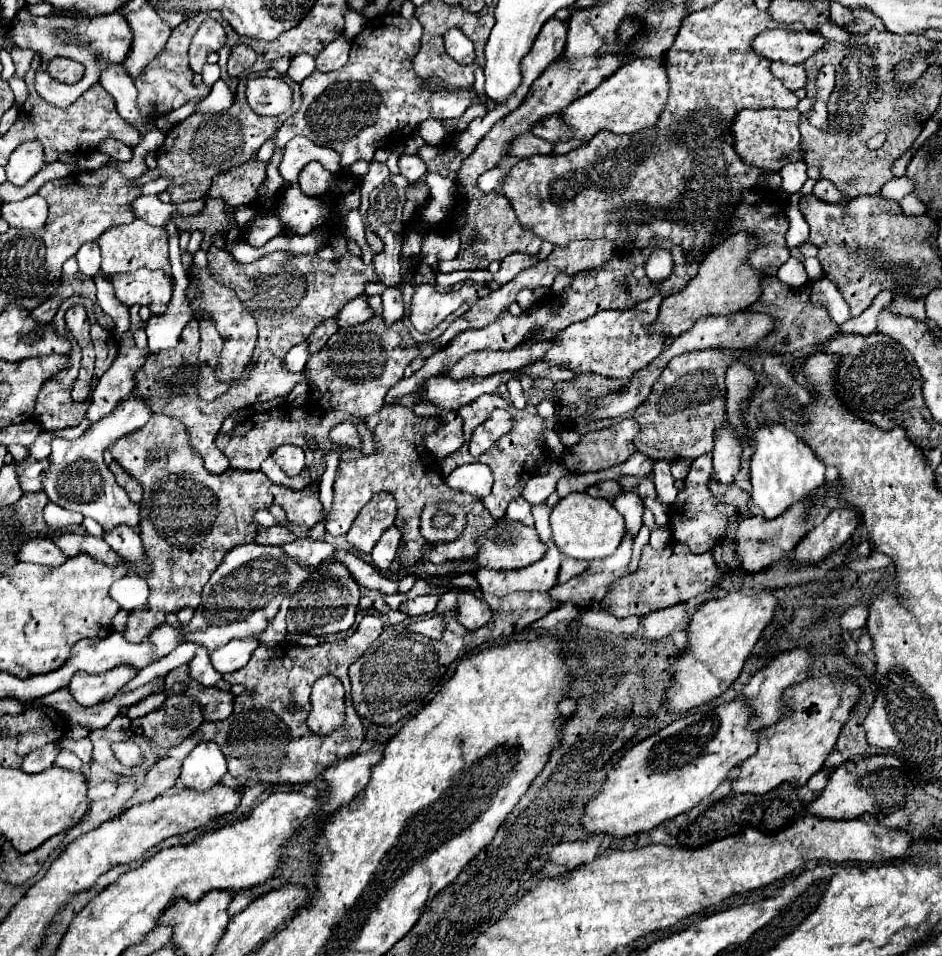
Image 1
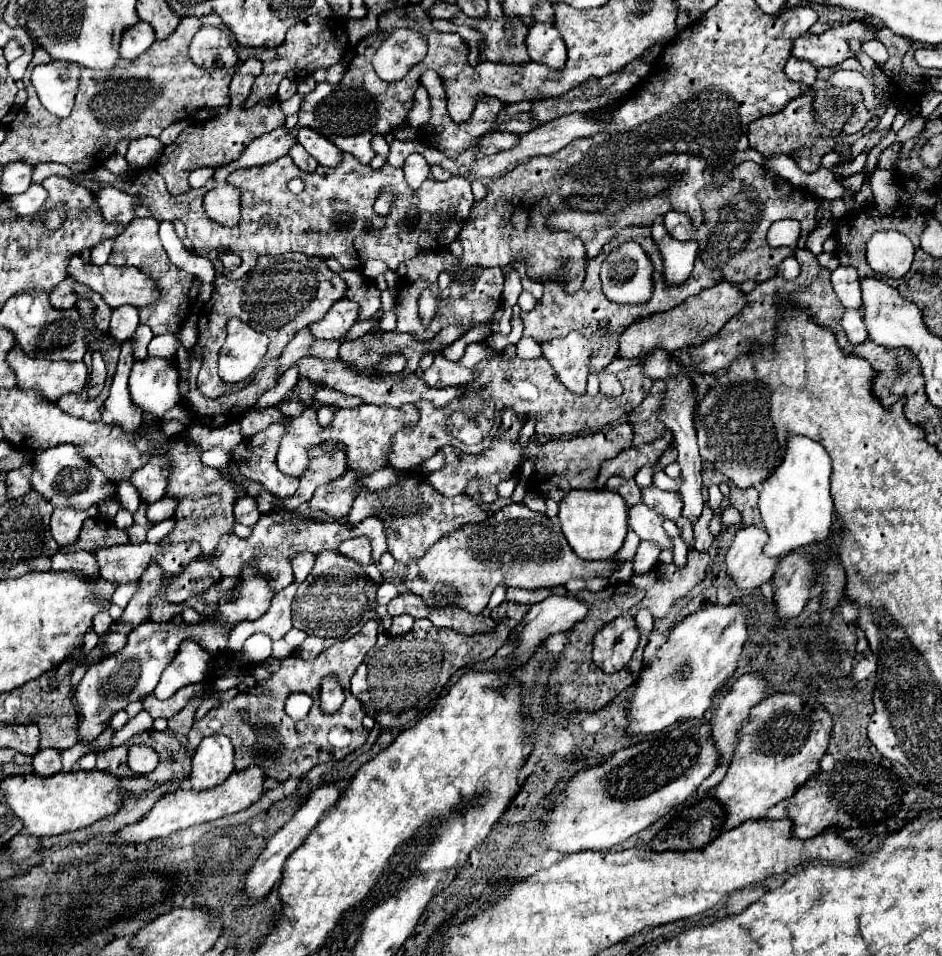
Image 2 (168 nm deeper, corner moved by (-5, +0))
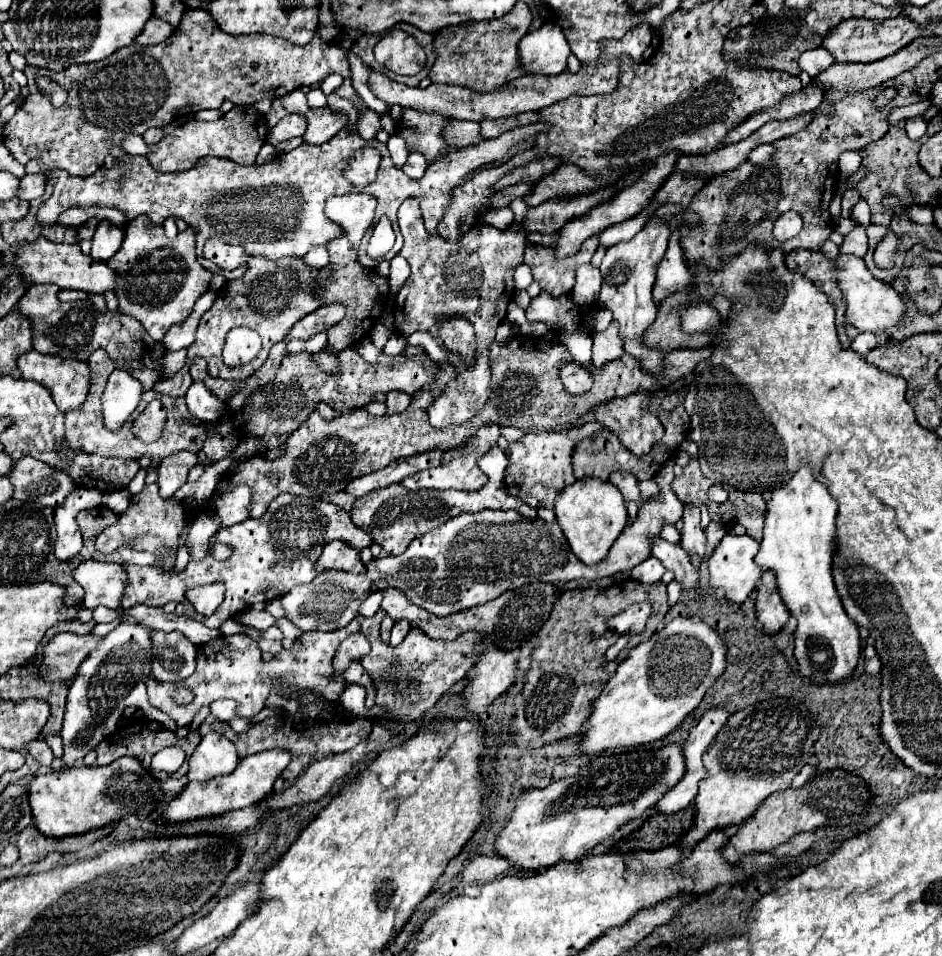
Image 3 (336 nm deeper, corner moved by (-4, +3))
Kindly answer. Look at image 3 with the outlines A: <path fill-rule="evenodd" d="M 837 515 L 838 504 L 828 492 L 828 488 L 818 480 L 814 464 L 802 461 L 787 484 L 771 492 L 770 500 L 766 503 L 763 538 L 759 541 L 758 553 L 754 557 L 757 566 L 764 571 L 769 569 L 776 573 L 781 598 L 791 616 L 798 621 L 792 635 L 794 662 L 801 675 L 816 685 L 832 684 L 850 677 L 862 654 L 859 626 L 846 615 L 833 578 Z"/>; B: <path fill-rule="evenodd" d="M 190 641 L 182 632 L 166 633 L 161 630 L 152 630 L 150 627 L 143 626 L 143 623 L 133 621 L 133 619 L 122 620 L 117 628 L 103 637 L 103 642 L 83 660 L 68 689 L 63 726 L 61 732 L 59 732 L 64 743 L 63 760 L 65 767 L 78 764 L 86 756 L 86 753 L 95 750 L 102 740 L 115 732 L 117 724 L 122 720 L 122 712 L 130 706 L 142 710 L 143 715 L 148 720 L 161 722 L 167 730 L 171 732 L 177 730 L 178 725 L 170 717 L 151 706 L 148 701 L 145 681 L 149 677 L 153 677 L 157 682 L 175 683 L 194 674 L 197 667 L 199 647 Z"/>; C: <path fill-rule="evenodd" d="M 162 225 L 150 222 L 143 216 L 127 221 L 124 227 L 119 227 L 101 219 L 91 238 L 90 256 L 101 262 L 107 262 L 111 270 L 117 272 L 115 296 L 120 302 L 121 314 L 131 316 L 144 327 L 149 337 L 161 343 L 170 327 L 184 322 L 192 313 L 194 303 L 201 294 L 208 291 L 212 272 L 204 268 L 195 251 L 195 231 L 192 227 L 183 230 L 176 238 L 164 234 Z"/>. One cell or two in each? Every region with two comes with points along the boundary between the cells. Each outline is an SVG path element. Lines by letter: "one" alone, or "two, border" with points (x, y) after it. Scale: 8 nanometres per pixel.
A: one
B: two, border (153, 630), (151, 632), (151, 676)
C: two, border (123, 227), (122, 241), (107, 261)

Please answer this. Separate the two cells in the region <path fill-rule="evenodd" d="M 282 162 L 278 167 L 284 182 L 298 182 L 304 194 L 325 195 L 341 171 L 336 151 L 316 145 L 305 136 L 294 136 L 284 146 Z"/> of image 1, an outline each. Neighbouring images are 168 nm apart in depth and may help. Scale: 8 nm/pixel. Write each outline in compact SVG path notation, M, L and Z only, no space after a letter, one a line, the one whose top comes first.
M294 136L284 146L282 162L278 167L284 182L290 184L298 181L300 172L312 161L318 161L331 173L338 174L341 171L339 156L336 151L316 145L305 136Z
M312 161L300 172L298 185L304 194L313 196L325 195L335 182L335 173L326 170L318 161Z

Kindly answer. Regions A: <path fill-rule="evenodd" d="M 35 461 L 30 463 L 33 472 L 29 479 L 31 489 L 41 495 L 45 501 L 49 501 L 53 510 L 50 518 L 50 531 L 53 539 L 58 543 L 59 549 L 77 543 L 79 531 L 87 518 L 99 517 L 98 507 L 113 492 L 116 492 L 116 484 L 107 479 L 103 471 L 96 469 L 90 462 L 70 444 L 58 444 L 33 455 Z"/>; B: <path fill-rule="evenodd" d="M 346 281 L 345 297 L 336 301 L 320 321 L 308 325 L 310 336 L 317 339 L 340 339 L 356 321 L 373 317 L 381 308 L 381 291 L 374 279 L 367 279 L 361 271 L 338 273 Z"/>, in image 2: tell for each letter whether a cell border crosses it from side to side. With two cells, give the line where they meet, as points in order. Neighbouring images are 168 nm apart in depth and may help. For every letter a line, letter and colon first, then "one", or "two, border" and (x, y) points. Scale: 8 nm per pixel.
A: two, border (98, 506), (92, 505), (84, 509), (72, 507), (55, 507), (53, 509)
B: two, border (343, 298), (353, 300), (357, 304), (358, 320)

